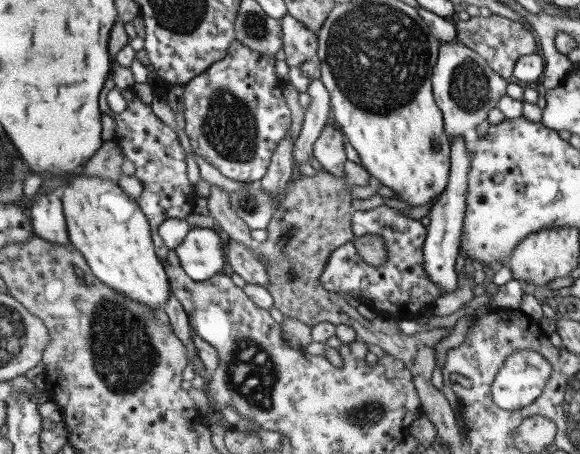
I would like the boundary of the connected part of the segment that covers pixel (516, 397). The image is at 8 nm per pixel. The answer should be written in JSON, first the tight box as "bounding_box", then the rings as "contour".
{"bounding_box":[492,349,556,411],"contour":[[[521,349],[521,351],[513,353],[506,359],[505,365],[503,365],[493,382],[492,392],[495,403],[509,411],[533,404],[537,398],[541,397],[547,382],[551,380],[551,376],[555,371],[556,366],[545,355],[541,355],[533,349]]]}

